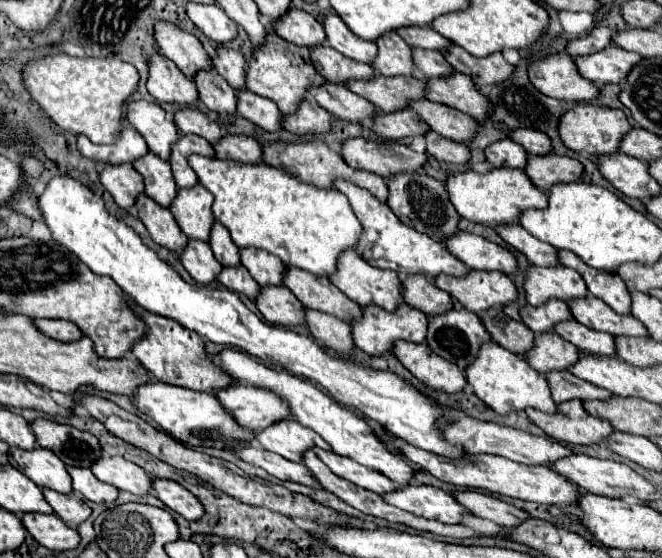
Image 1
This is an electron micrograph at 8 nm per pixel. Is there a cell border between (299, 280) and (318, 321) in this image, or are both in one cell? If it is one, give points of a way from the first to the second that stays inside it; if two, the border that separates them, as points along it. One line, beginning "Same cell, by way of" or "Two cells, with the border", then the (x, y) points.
Two cells, with the border (305, 308), (319, 310), (350, 323)

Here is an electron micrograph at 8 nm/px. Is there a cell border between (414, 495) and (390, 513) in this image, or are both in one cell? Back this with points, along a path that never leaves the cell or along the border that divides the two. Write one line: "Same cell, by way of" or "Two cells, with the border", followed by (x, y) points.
Two cells, with the border (382, 497), (388, 504), (401, 508), (406, 512), (411, 512), (413, 515), (437, 520), (447, 525), (463, 524)

